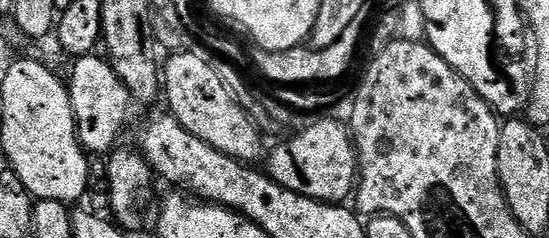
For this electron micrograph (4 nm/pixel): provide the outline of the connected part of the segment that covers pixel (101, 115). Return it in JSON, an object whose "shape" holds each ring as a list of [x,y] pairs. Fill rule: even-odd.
{"shape":[[[92,54],[86,57],[87,64],[82,68],[82,63],[75,62],[71,68],[69,91],[71,105],[75,115],[75,131],[79,134],[79,142],[88,153],[103,152],[107,154],[116,147],[115,139],[119,131],[127,124],[127,111],[133,107],[129,90],[121,78],[111,69],[110,63],[102,55]],[[103,59],[103,60],[102,60]]]}

